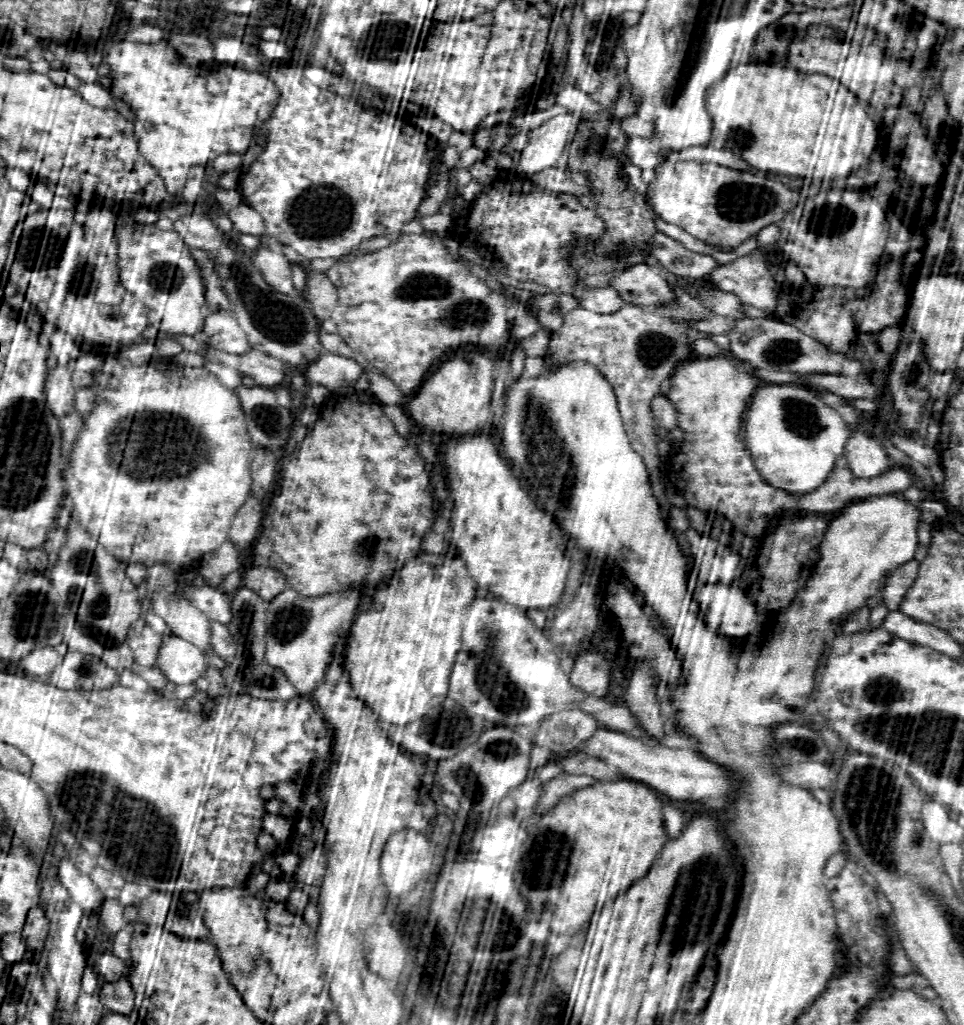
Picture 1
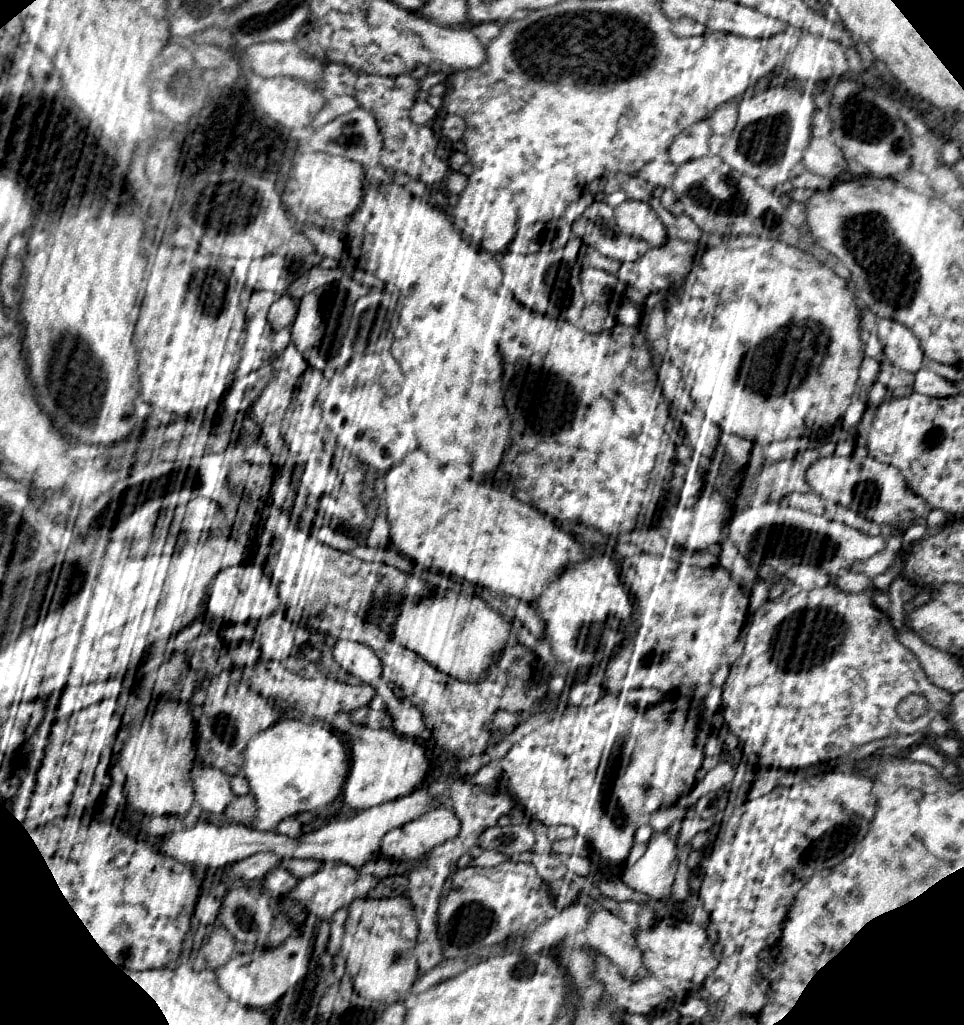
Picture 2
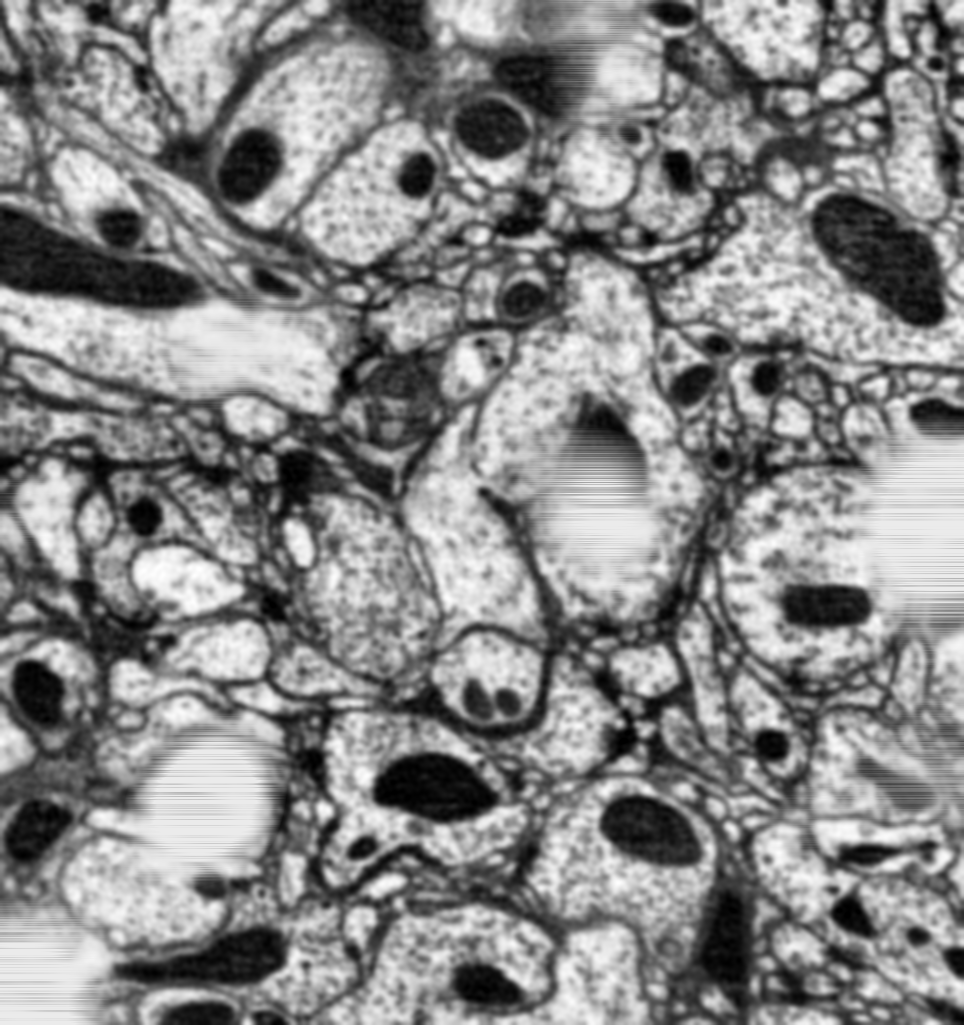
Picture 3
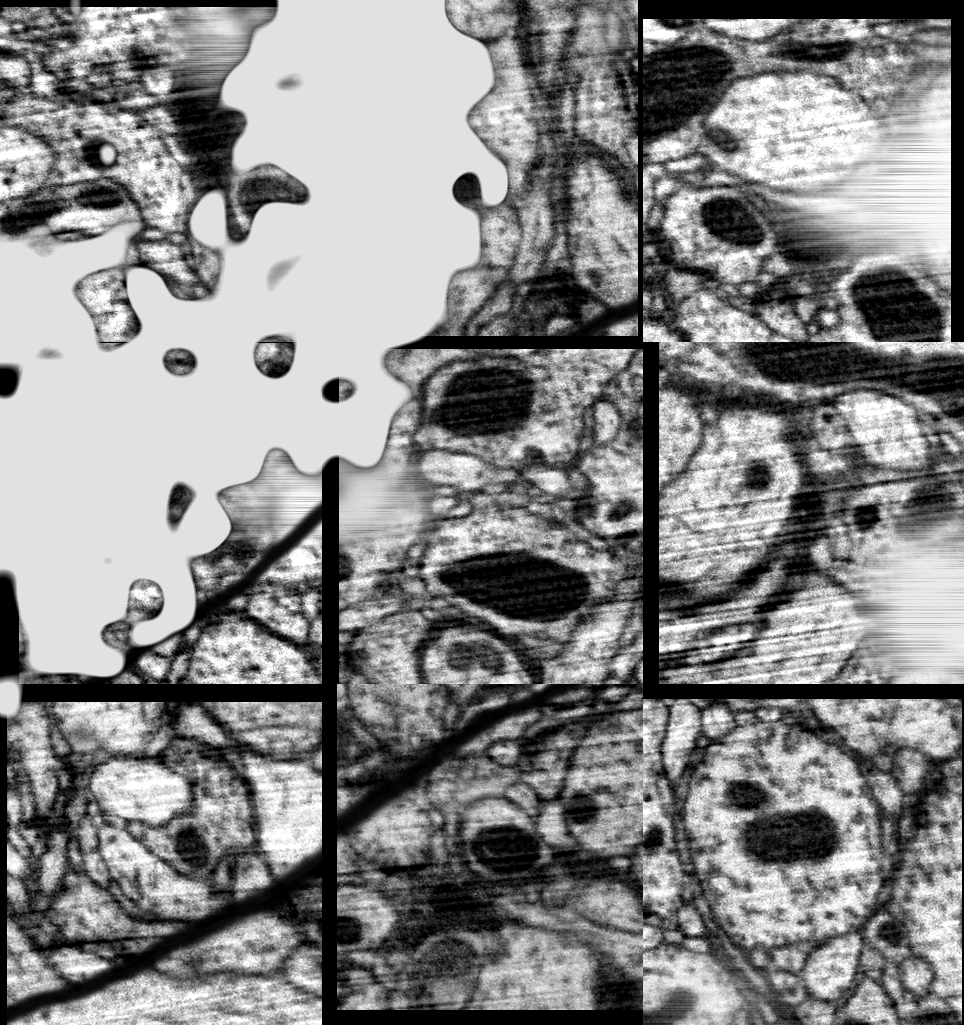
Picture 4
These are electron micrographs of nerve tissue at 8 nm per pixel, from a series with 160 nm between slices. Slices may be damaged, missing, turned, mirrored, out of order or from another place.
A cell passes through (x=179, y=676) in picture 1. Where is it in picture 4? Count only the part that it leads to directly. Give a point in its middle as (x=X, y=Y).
(x=829, y=972)

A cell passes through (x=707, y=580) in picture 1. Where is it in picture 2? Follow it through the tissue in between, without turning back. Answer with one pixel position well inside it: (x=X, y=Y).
(x=274, y=635)

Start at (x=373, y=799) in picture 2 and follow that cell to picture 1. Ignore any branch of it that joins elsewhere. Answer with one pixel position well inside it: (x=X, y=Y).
(x=715, y=473)

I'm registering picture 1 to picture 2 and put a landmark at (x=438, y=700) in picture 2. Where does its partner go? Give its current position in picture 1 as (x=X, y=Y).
(x=634, y=394)

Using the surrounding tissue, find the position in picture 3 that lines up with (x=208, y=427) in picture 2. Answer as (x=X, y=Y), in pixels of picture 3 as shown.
(x=336, y=265)

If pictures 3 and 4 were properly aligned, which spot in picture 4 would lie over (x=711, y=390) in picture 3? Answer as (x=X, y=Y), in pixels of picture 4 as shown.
(x=907, y=1016)

